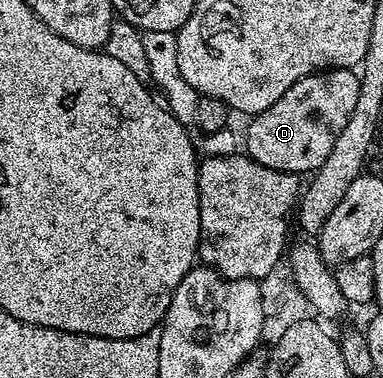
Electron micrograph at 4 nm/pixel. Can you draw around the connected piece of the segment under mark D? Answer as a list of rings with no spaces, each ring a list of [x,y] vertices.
[[[333,68],[315,72],[297,81],[269,110],[260,112],[247,128],[246,155],[261,166],[278,172],[314,173],[329,158],[337,134],[345,130],[349,114],[359,93],[359,76],[349,68]]]

